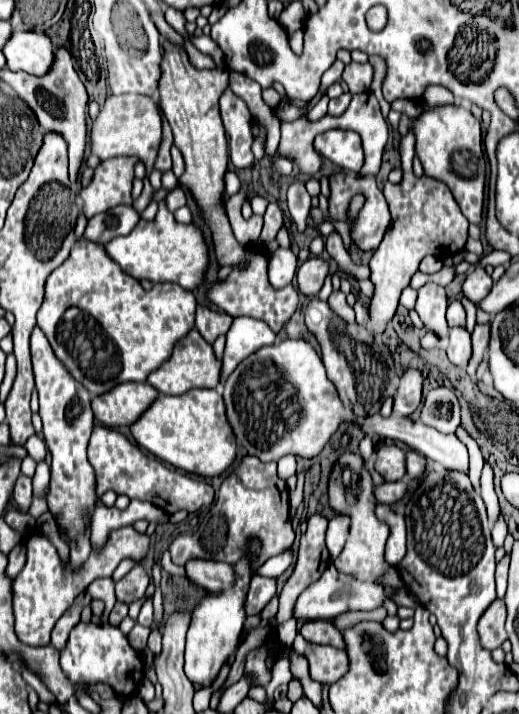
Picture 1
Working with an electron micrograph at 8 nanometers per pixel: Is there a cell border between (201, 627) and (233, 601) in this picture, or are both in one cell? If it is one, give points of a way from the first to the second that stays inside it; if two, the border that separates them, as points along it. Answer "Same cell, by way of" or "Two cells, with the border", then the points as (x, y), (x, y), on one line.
Same cell, by way of (201, 631)

